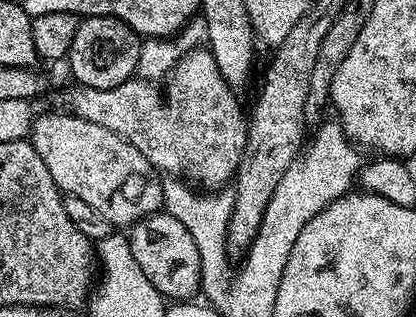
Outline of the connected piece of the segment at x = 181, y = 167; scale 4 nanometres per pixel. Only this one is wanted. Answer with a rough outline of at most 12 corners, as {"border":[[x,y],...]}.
{"border":[[209,49],[164,85],[70,84],[61,109],[206,192],[229,187],[248,126]]}

